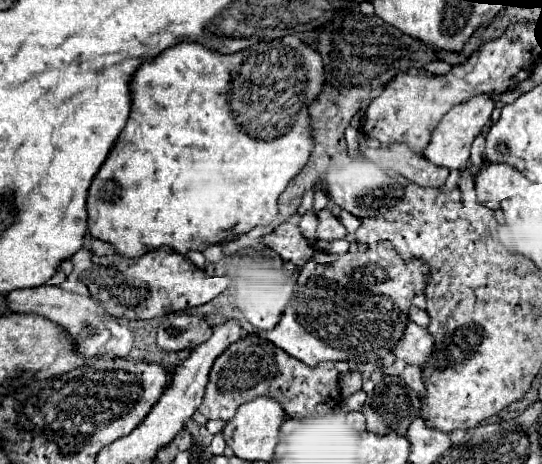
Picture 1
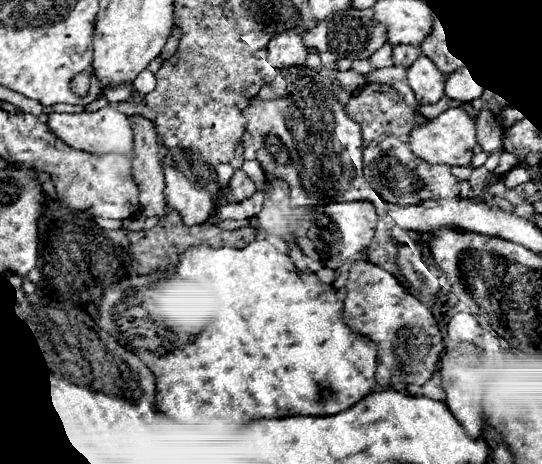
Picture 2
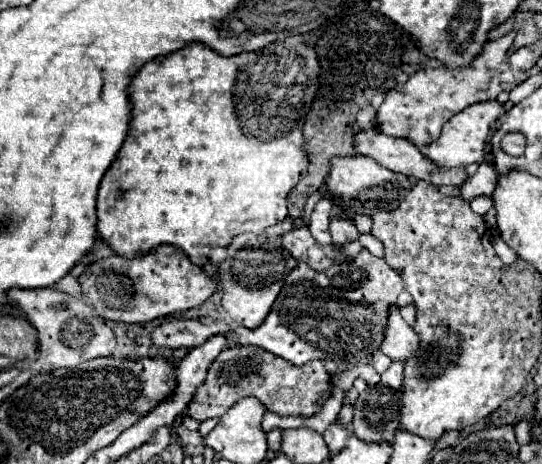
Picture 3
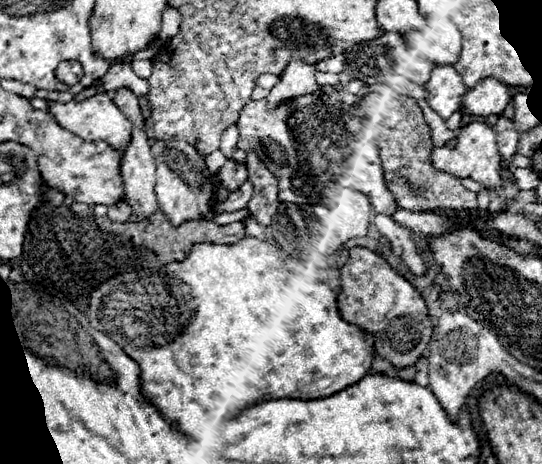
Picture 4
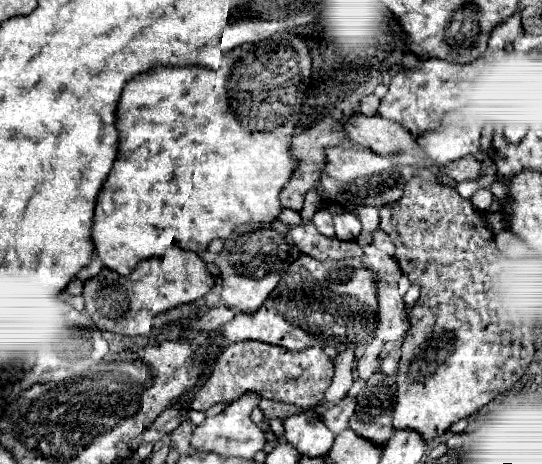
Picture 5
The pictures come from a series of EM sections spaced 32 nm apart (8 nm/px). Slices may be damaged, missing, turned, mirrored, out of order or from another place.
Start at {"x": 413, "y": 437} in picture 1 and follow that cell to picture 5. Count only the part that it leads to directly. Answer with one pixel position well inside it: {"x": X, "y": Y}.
{"x": 403, "y": 452}

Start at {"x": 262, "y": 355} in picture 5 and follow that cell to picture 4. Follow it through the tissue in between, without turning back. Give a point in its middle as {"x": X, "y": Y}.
{"x": 403, "y": 132}

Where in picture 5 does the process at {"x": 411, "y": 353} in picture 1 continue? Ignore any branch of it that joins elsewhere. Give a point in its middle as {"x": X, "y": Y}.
{"x": 394, "y": 326}

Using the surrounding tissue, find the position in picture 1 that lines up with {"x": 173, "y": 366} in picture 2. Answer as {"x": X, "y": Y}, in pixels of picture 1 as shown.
{"x": 214, "y": 77}

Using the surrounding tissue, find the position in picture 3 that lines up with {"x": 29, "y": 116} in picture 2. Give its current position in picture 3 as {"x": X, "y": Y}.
{"x": 513, "y": 86}

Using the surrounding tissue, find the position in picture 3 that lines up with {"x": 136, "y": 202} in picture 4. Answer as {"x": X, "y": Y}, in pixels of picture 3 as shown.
{"x": 367, "y": 136}

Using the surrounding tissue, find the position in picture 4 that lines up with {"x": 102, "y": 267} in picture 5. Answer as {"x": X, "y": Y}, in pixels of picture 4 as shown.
{"x": 379, "y": 359}

